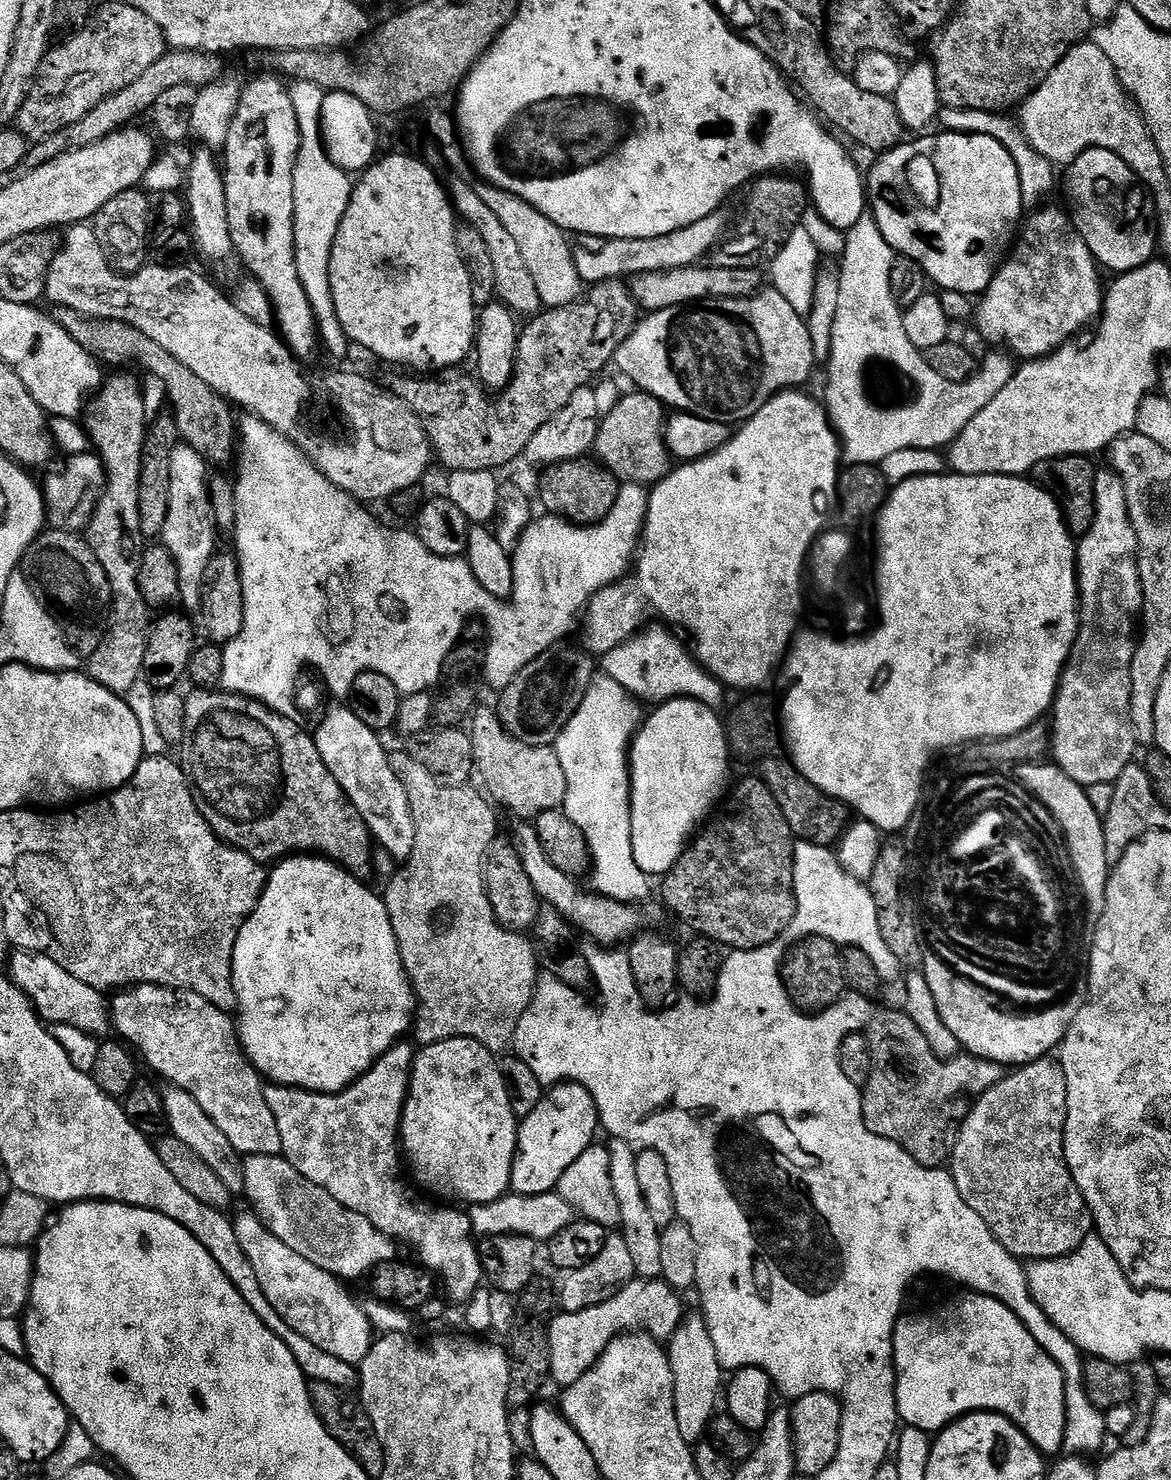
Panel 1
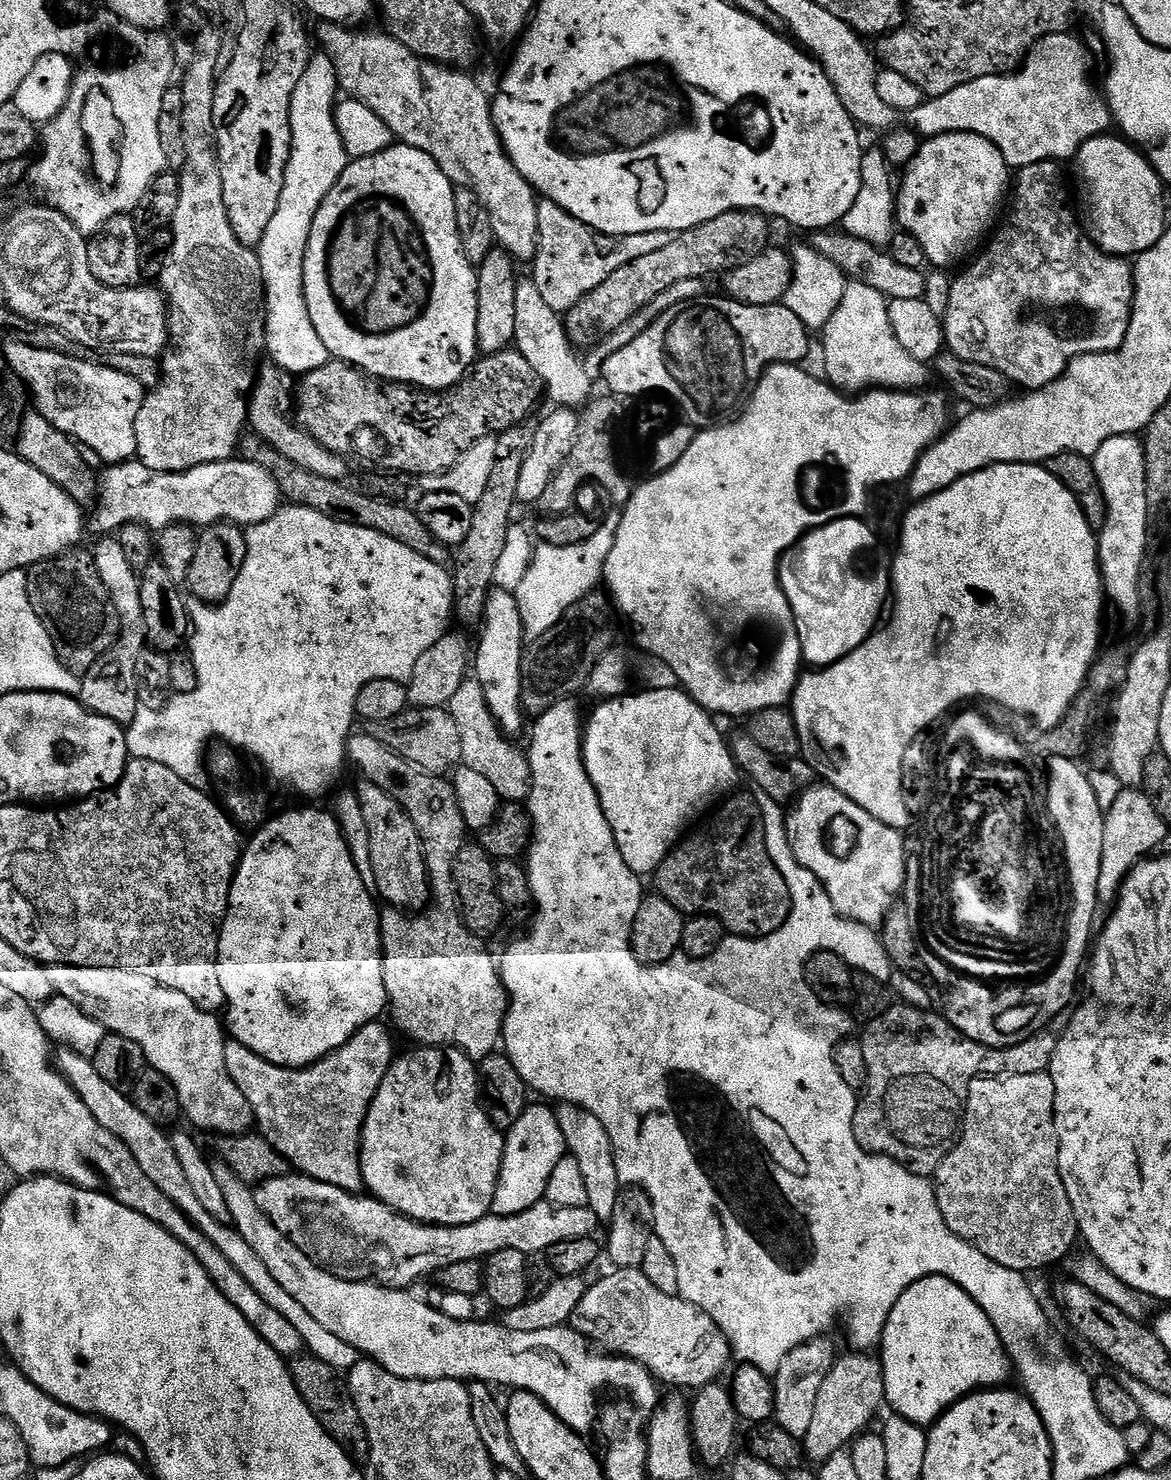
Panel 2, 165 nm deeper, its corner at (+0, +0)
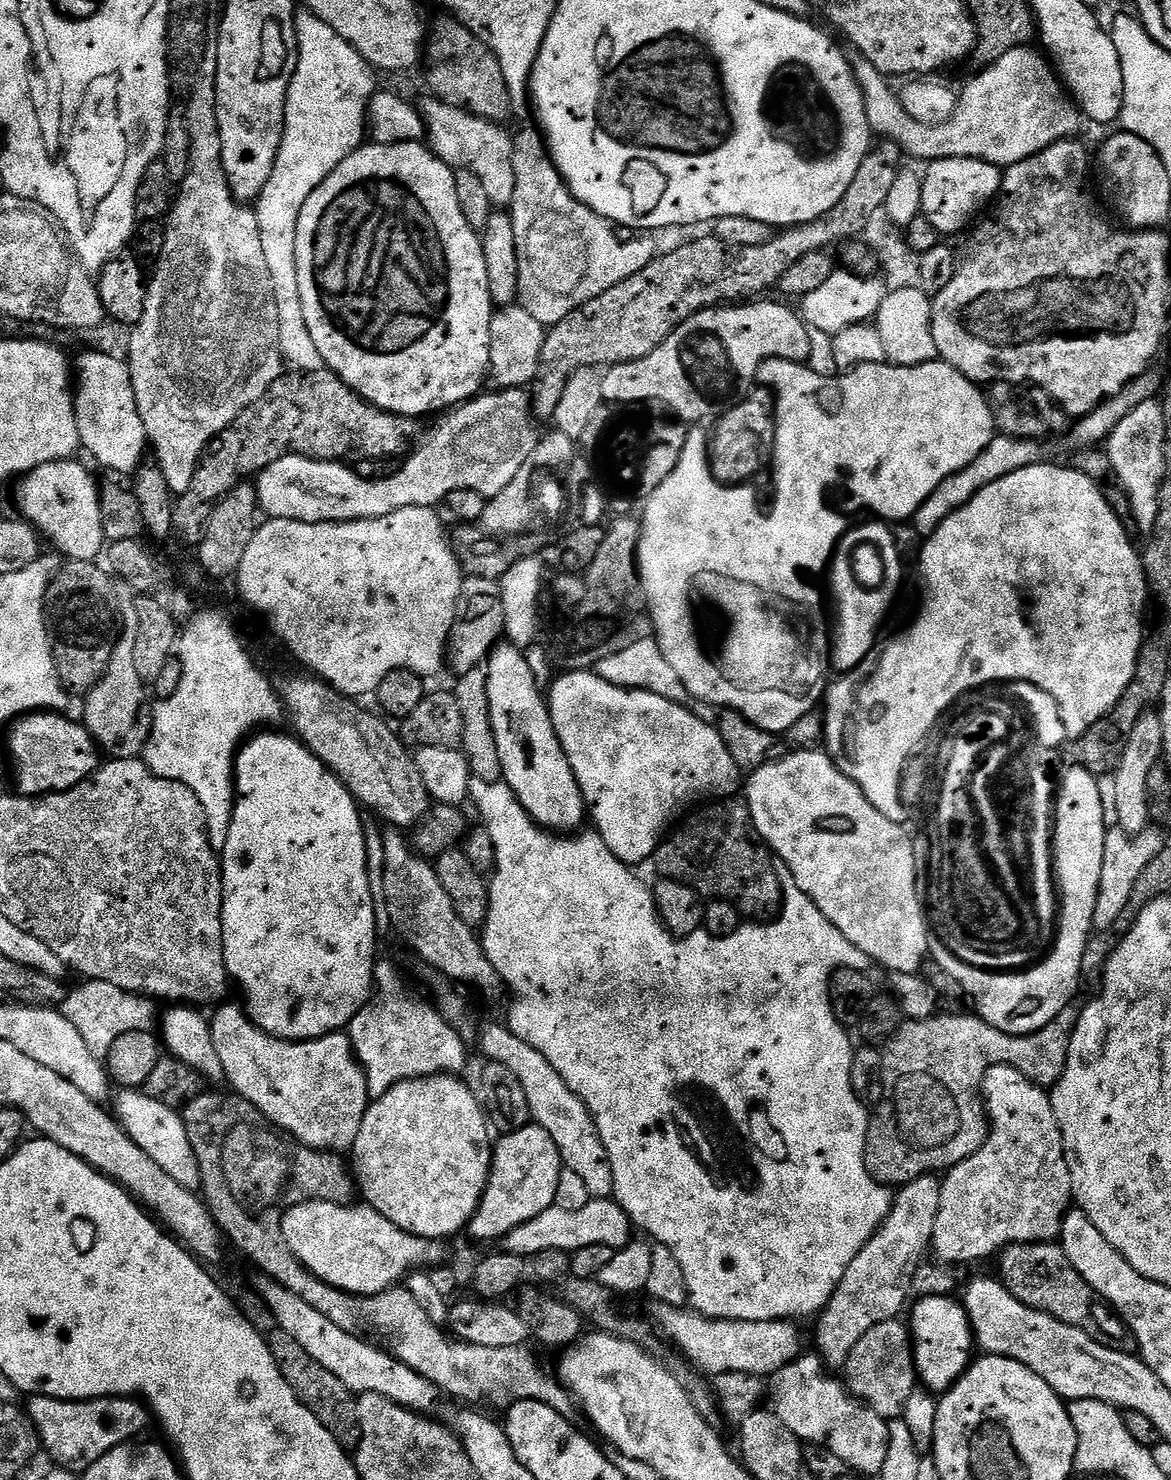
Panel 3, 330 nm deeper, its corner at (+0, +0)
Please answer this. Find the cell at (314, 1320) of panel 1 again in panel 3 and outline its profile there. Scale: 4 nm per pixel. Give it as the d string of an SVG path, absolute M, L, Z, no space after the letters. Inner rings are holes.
M124 1090L119 1094L121 1096L116 1100L114 1112L128 1132L128 1137L138 1142L138 1146L142 1146L142 1150L146 1150L146 1154L150 1154L150 1158L154 1158L154 1162L158 1162L158 1166L174 1178L174 1182L193 1190L199 1189L200 1167L186 1134L183 1115L177 1109L150 1098L143 1090Z

